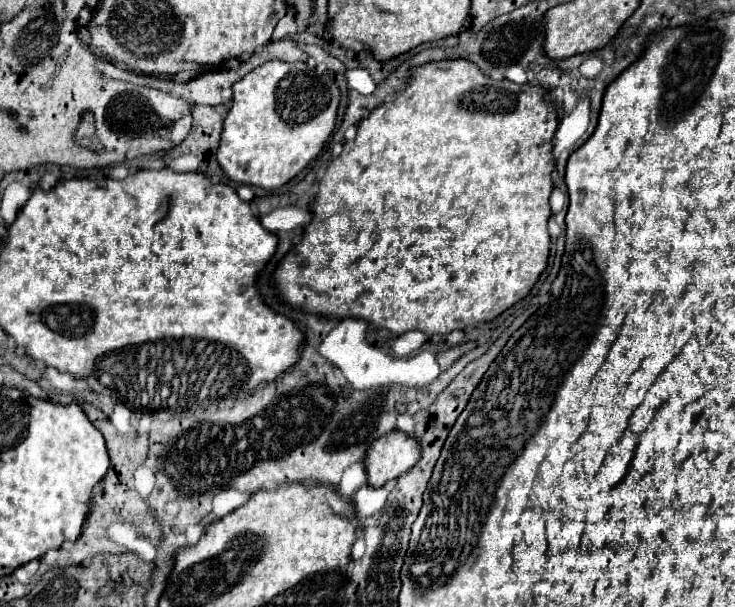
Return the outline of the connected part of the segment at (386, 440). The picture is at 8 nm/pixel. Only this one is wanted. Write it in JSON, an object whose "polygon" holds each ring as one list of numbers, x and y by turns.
{"polygon":[[390,431,374,441,366,453,368,485,382,487,386,481,410,471,420,459,420,443,402,431]]}

